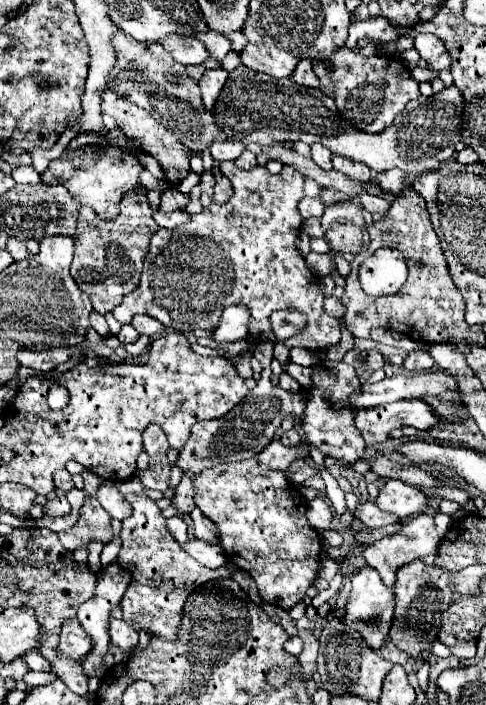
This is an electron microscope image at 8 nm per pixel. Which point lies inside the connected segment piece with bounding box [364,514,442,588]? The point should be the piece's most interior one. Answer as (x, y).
(418, 538)

